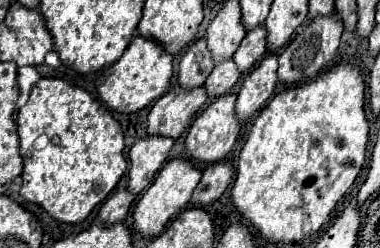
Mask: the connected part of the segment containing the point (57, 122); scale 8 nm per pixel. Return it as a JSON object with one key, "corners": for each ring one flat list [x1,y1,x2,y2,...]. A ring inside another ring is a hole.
{"corners":[[42,77,34,85,26,105,18,111,18,135,20,153,24,157,24,183,20,195,30,203,42,205,54,219,64,223,82,223,90,211,110,195,128,167,124,157,124,131,120,123,88,91,70,85,64,79]]}

